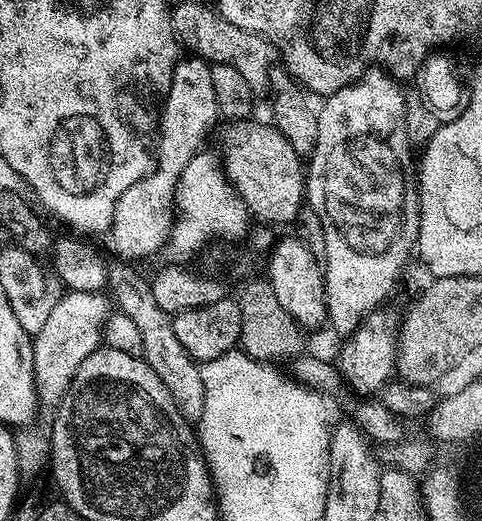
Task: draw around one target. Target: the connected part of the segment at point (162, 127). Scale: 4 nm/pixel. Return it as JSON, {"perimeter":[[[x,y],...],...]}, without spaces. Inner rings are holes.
{"perimeter":[[[191,56],[188,61],[187,58],[180,60],[179,64],[175,66],[171,82],[167,88],[167,95],[161,102],[159,120],[157,122],[157,136],[153,141],[153,157],[157,162],[157,168],[161,171],[173,171],[177,175],[195,157],[196,153],[204,148],[203,140],[206,139],[207,132],[214,127],[215,117],[218,118],[220,116],[217,99],[213,95],[211,65],[198,56]]]}

